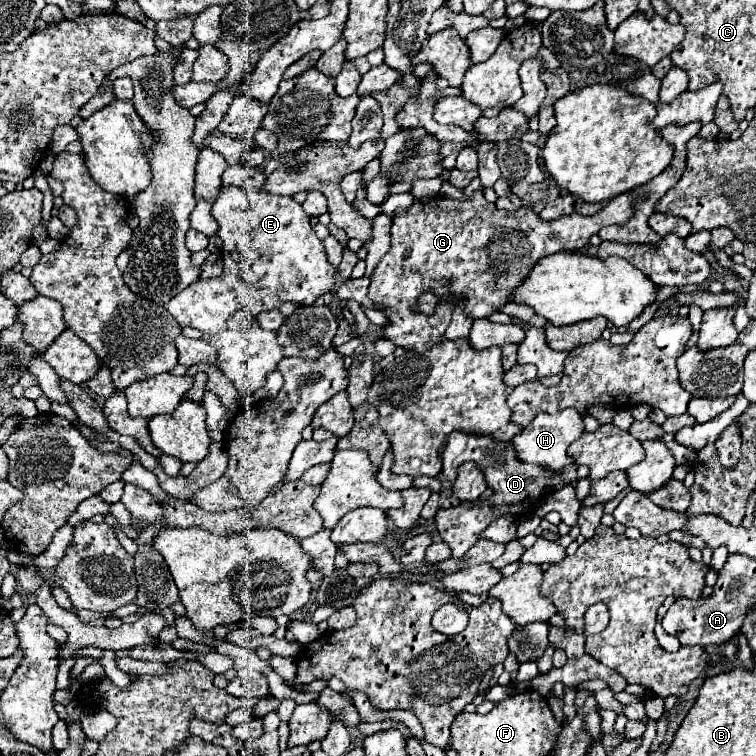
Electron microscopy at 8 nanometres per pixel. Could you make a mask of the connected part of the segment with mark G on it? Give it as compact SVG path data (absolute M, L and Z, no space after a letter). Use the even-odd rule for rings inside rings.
M475 193L471 201L463 199L451 199L439 195L436 197L415 200L405 211L393 215L391 225L391 249L383 259L379 261L369 287L369 297L375 303L385 305L383 313L389 319L389 325L383 327L383 335L393 341L399 347L413 349L413 351L427 351L433 347L445 333L451 313L455 309L457 301L467 299L465 311L469 317L489 317L493 311L497 311L501 305L509 301L509 295L521 285L525 275L533 269L533 265L545 257L559 251L577 251L589 245L591 235L597 235L601 227L609 225L625 225L635 215L635 203L637 197L633 193L619 195L617 199L611 199L603 211L599 211L593 217L583 215L565 215L557 221L543 221L535 211L531 209L517 209L517 211L499 211L493 203L489 203L483 193ZM431 291L441 301L433 315L421 315L411 311L411 305L417 303L419 295Z

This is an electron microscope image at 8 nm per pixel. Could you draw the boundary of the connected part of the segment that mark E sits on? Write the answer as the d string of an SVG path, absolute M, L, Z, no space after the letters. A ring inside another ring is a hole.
M221 187L217 201L211 207L211 215L215 217L219 229L217 235L223 239L223 273L213 279L199 279L197 283L183 289L177 297L173 297L165 307L177 319L181 327L195 327L207 335L215 335L225 329L227 319L239 311L247 309L253 315L263 311L277 309L281 303L291 301L297 305L313 305L317 297L333 291L337 269L327 261L325 247L317 239L309 217L303 215L303 207L293 201L293 197L277 197L265 191L243 191L239 187Z

